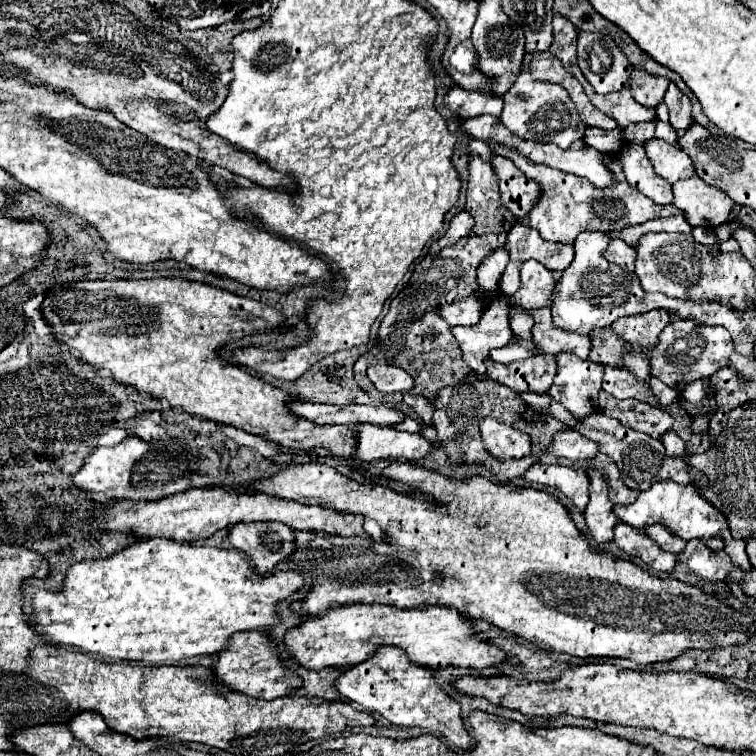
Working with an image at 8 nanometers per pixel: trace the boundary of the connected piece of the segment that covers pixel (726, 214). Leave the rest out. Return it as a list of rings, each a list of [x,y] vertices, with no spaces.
[[[693,176],[673,184],[673,204],[685,210],[685,220],[695,226],[723,224],[733,218],[735,202],[719,188],[713,188]]]

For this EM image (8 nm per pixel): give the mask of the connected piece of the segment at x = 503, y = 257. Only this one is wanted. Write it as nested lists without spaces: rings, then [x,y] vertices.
[[[505,248],[493,250],[477,268],[477,286],[485,292],[493,292],[499,286],[501,274],[509,262],[509,252]]]

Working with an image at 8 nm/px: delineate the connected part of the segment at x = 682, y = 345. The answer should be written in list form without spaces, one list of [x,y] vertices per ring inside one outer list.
[[[673,320],[669,322],[661,336],[657,348],[653,348],[653,360],[651,360],[651,376],[659,378],[667,386],[681,390],[685,384],[699,380],[699,378],[711,378],[717,370],[731,366],[731,354],[733,344],[731,336],[721,326],[707,326],[693,320]]]

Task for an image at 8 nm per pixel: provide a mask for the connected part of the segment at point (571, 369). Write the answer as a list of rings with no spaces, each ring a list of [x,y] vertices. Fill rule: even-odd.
[[[573,354],[557,356],[557,376],[549,390],[551,398],[571,412],[577,422],[583,422],[597,412],[597,394],[603,382],[603,366],[591,360],[581,360]]]

